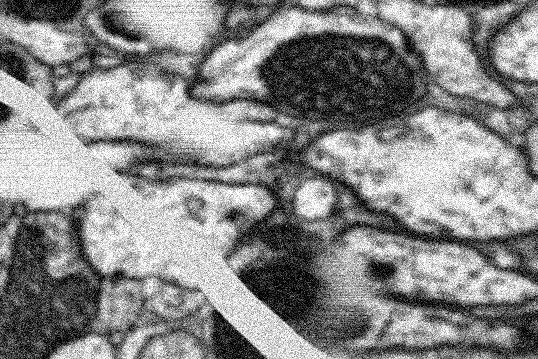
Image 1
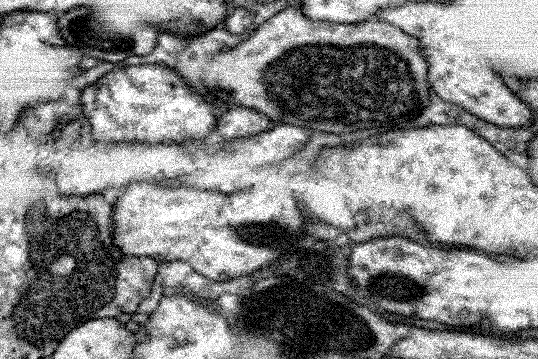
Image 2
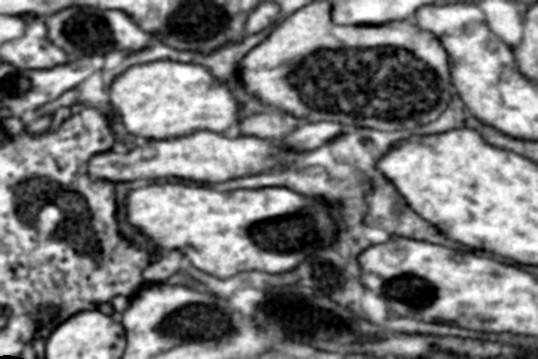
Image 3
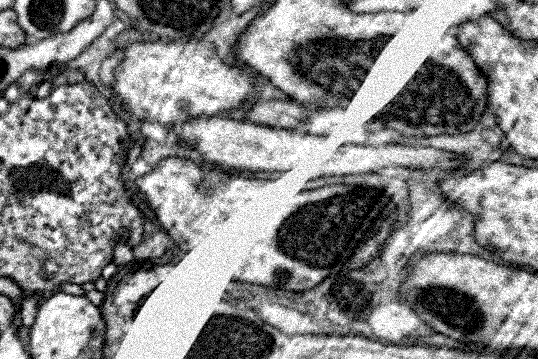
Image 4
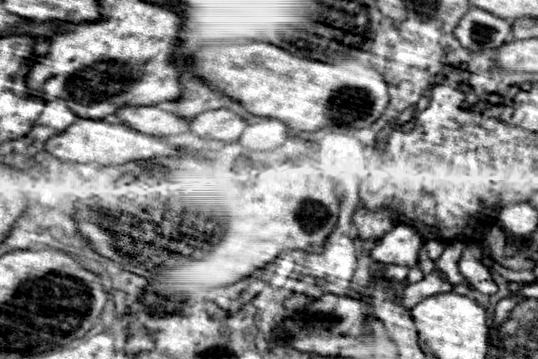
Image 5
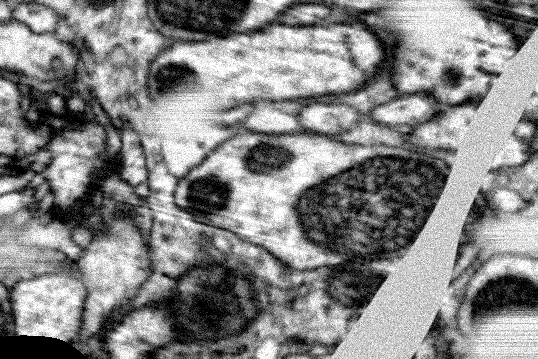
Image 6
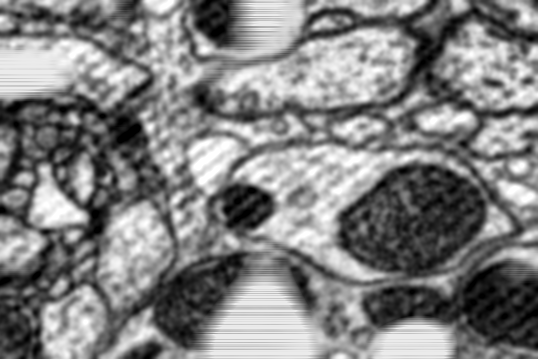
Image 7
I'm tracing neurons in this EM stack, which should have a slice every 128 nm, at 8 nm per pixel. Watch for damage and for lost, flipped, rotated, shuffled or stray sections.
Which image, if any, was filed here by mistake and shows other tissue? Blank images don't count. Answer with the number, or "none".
none

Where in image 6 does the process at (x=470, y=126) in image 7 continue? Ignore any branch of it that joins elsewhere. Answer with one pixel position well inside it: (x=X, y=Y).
(x=414, y=109)

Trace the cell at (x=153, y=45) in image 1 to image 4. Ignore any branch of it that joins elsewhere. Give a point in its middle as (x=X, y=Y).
(x=49, y=8)

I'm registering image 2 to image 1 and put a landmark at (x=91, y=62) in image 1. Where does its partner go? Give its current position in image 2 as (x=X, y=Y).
(x=77, y=71)

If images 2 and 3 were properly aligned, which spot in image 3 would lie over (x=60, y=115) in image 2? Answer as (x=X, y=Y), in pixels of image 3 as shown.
(x=67, y=116)

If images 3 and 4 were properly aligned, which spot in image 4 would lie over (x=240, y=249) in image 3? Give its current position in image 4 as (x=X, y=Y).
(x=255, y=260)

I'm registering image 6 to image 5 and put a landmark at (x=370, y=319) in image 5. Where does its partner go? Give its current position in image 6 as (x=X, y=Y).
(x=144, y=311)

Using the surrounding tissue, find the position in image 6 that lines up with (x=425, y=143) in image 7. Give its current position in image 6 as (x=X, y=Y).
(x=410, y=134)

